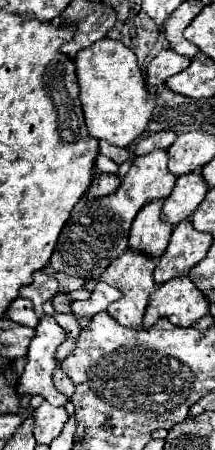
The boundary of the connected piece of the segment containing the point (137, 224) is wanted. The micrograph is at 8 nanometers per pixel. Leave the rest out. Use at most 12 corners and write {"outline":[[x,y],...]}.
{"outline":[[164,199],[148,203],[130,229],[130,249],[158,259],[172,227],[160,221]]}

